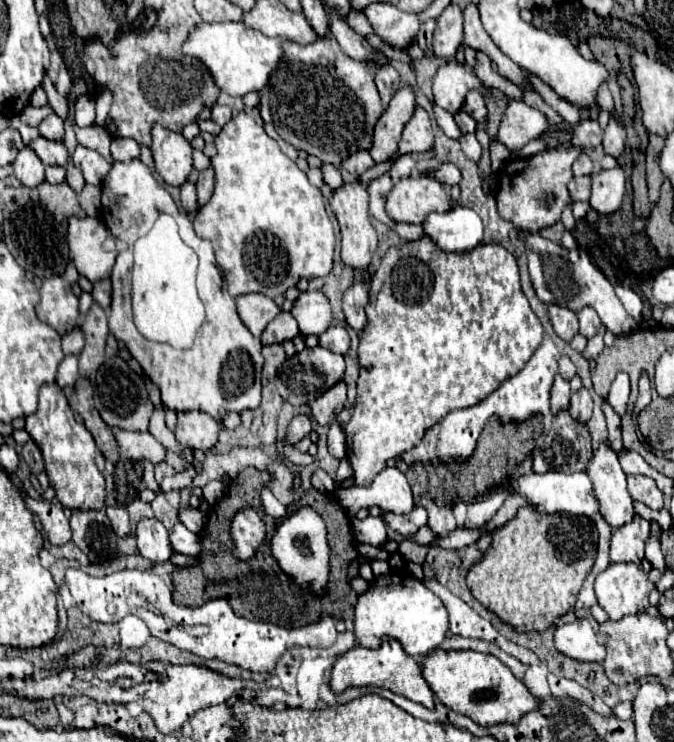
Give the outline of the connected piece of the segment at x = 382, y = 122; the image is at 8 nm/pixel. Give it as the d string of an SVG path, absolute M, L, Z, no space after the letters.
M410 86L400 88L376 124L372 150L370 150L374 162L382 162L396 152L404 124L410 120L414 108L416 108L416 100L414 100L412 88Z

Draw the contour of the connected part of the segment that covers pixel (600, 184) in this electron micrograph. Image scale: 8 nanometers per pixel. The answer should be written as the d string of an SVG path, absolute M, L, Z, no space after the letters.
M620 166L612 170L600 170L596 176L592 176L590 206L598 214L616 212L624 198L624 184L626 184L626 176Z

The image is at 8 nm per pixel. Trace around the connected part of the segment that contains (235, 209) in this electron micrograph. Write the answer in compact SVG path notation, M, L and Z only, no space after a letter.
M236 114L216 136L218 154L210 160L216 170L216 186L208 204L200 206L194 214L194 230L198 236L212 242L216 262L226 280L226 288L232 298L260 292L268 298L284 294L290 286L296 286L300 278L326 276L332 270L334 256L334 228L324 210L322 194L312 186L306 174L280 150L280 146L258 126L248 114Z

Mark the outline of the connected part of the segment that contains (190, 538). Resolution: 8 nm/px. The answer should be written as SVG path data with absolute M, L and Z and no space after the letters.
M176 522L176 526L170 530L170 544L174 552L184 556L198 556L200 552L200 538L186 530L186 526L180 522Z

